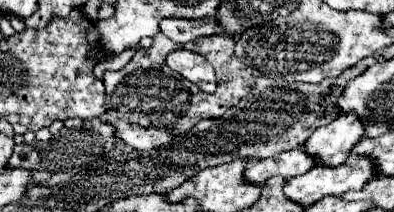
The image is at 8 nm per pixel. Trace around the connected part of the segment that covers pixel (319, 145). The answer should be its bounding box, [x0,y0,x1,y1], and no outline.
[305,115,365,167]

